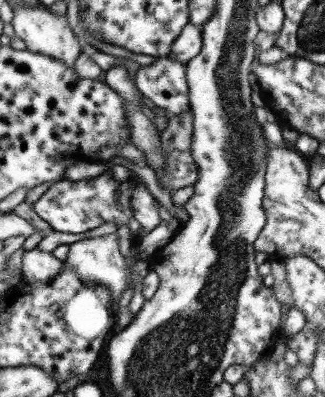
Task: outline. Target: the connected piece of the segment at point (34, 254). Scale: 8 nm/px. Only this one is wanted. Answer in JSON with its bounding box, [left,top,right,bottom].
[22,248,63,283]

